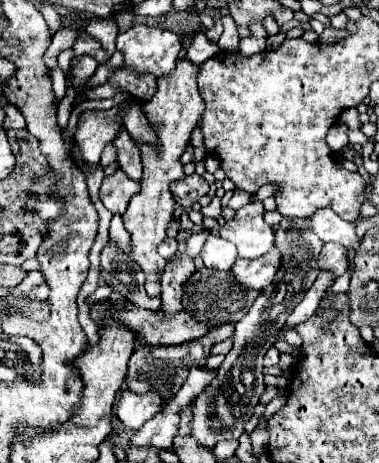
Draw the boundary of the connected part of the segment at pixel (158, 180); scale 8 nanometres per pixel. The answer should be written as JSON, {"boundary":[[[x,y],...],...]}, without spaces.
{"boundary":[[[178,58],[174,72],[158,78],[158,90],[152,100],[144,104],[144,112],[150,120],[150,126],[156,130],[160,138],[158,152],[150,146],[140,146],[144,174],[140,180],[140,192],[132,196],[126,212],[122,214],[122,222],[130,232],[131,258],[140,266],[145,275],[146,292],[148,296],[160,296],[160,274],[164,270],[164,260],[160,258],[157,247],[166,238],[166,228],[174,214],[174,198],[170,192],[170,182],[184,176],[182,164],[178,158],[184,154],[186,144],[190,140],[190,132],[194,130],[198,118],[202,116],[204,102],[198,94],[196,76],[200,66],[190,62],[188,58]]]}

